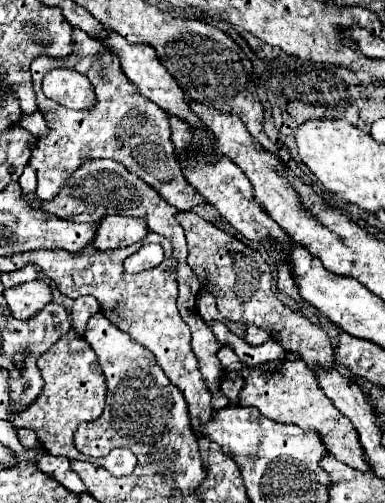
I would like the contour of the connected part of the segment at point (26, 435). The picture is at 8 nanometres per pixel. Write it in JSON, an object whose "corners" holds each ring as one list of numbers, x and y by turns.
{"corners":[[20,429,20,431,18,431,18,439,20,439,20,443,24,445,24,449,34,449,34,447,38,447,38,439,36,439,34,431]]}

